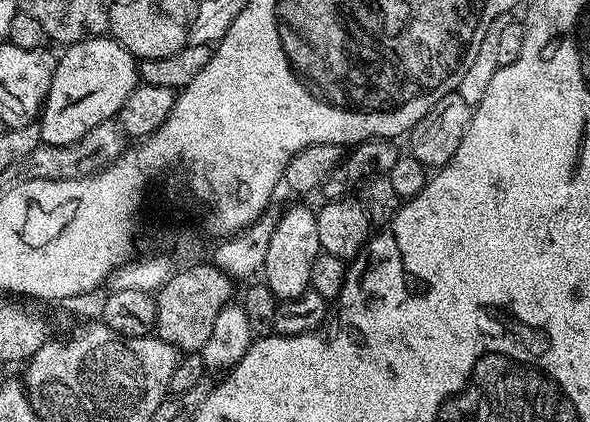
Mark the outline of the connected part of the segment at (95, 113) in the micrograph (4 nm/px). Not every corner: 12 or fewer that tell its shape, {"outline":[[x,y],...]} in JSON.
{"outline":[[110,35],[66,45],[37,120],[76,144],[140,83]]}

